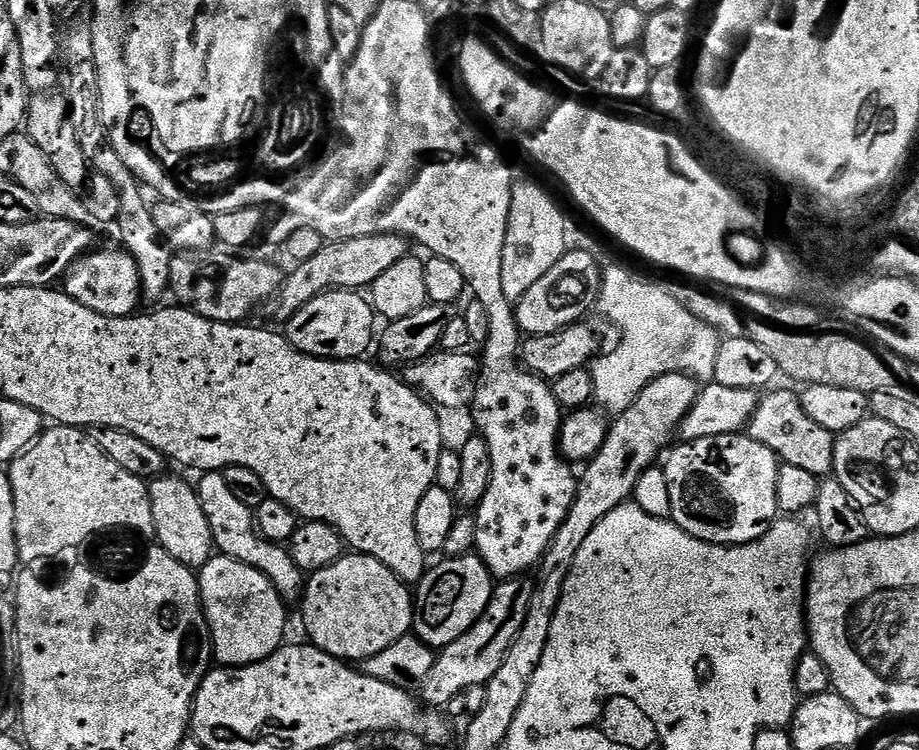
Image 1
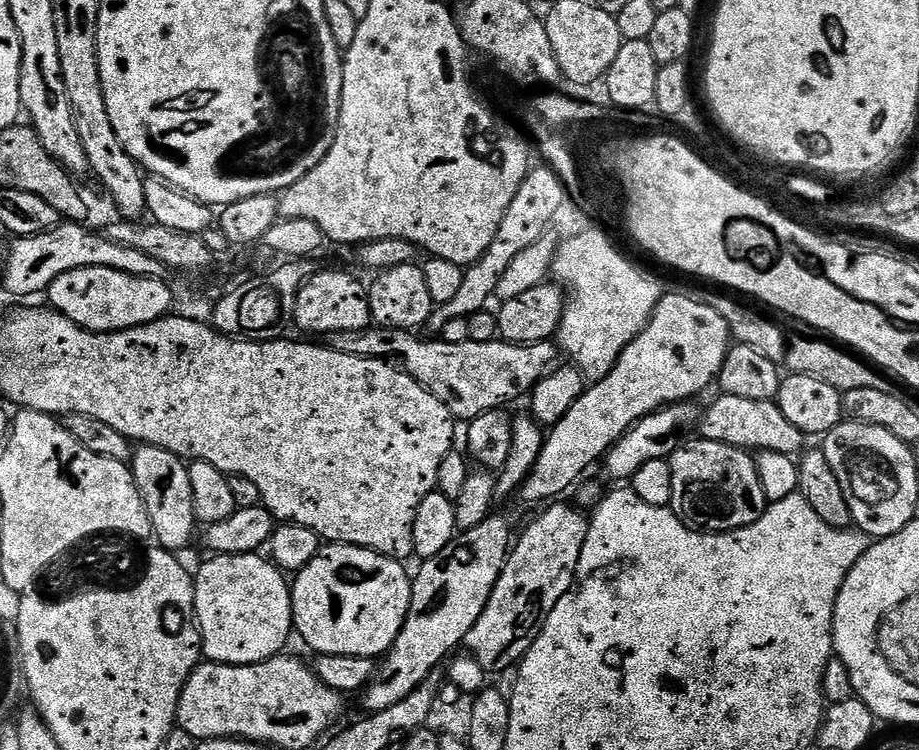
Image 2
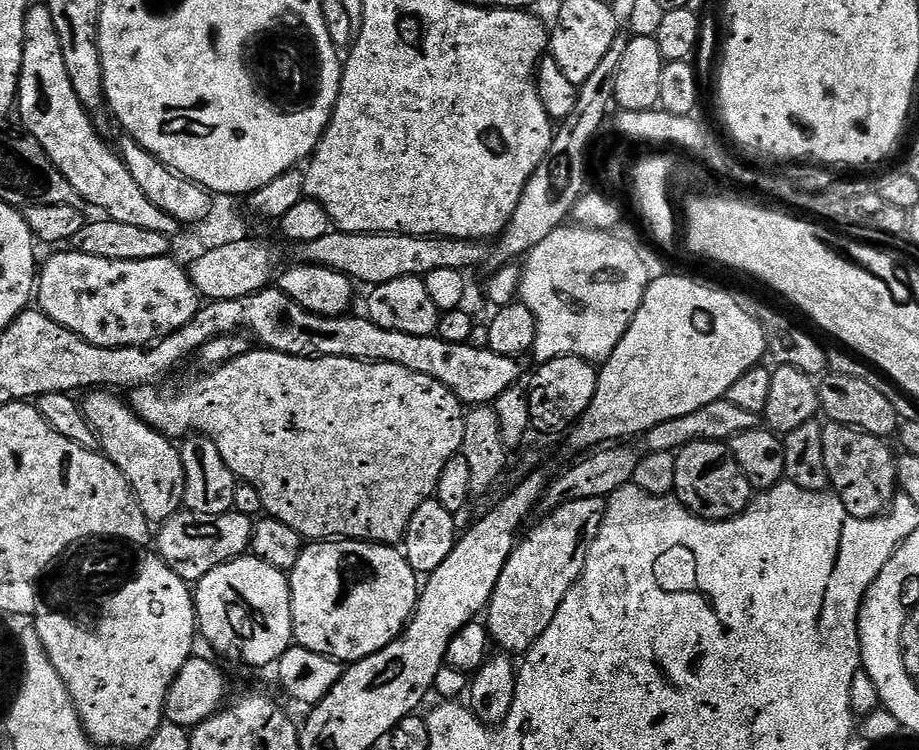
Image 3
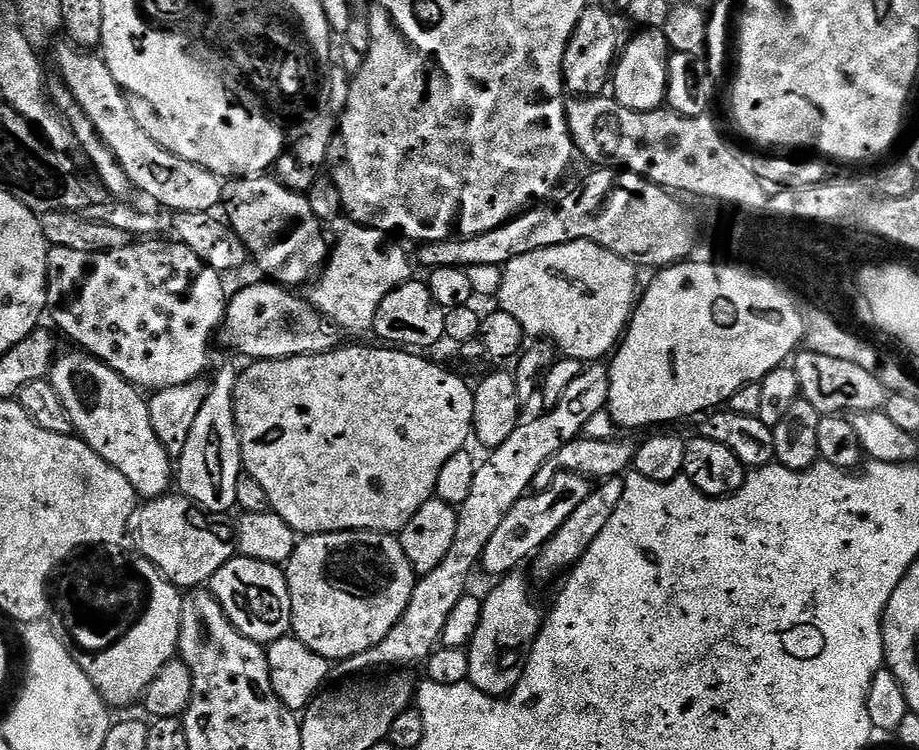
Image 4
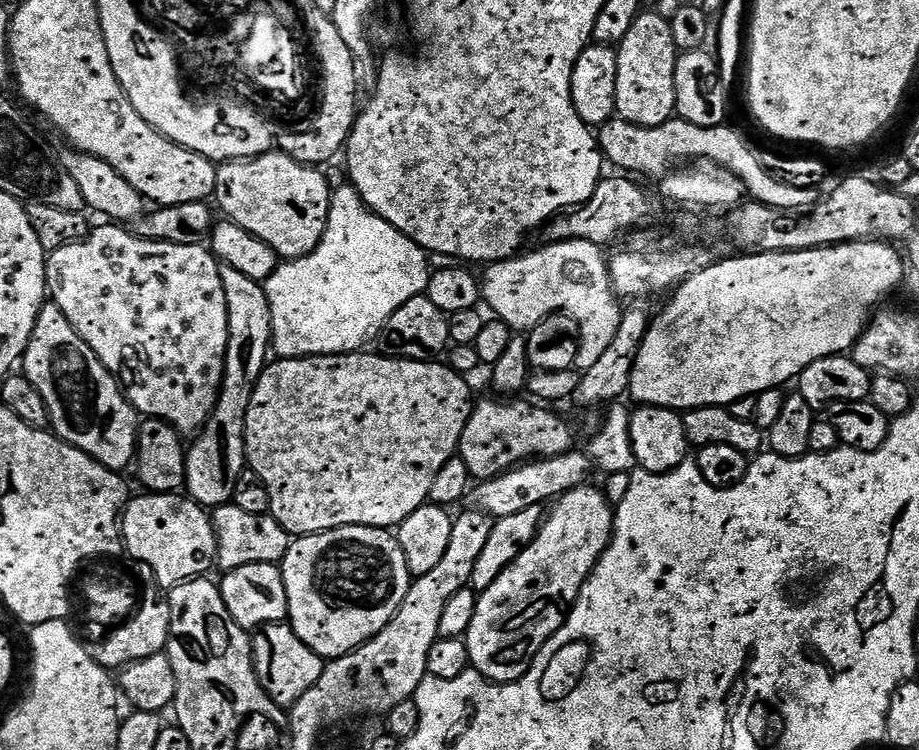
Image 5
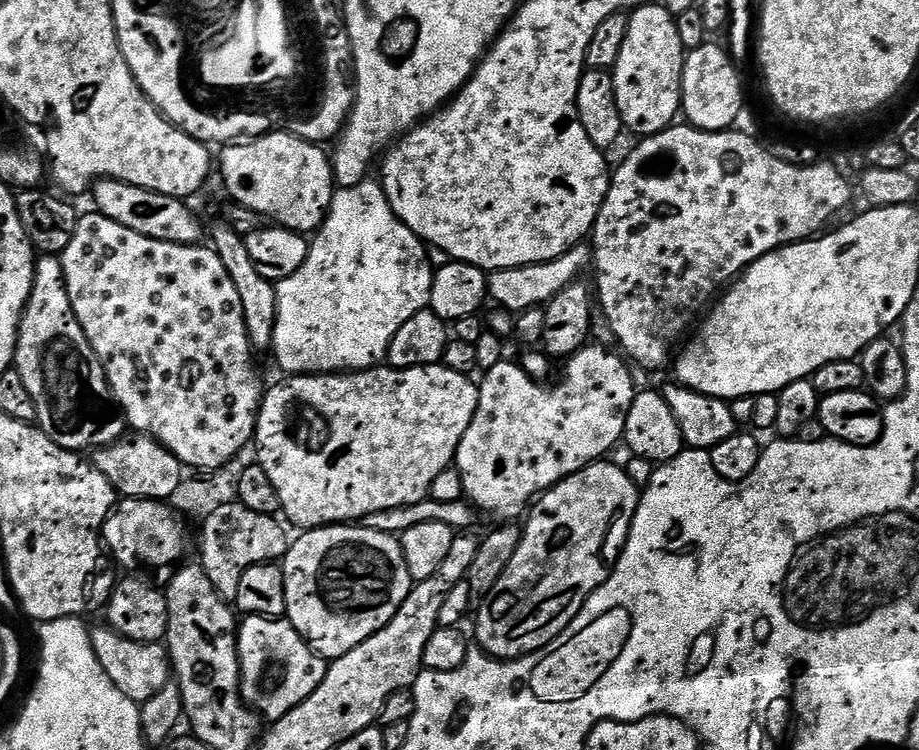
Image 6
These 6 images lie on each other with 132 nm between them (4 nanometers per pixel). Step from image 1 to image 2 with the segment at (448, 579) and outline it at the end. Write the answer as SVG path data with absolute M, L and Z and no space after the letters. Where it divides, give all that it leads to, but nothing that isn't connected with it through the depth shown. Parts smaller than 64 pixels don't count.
M493 514L478 522L474 530L460 532L452 544L442 550L440 556L425 560L419 565L421 568L414 572L412 601L406 622L393 642L392 649L383 657L384 665L375 669L370 683L363 689L365 713L381 712L402 702L402 698L406 698L418 685L429 679L433 675L432 671L453 655L452 648L459 649L463 645L466 634L474 626L474 622L478 622L482 610L486 610L486 602L490 602L490 594L502 574L513 543L514 532L512 536L512 528L508 525L507 518Z

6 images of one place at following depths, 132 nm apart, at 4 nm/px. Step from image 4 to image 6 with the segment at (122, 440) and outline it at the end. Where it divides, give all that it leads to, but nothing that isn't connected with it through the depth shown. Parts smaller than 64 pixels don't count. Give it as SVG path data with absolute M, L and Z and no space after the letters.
M44 254L36 261L34 286L20 319L14 367L18 374L22 374L22 382L26 382L26 390L30 390L30 398L34 398L36 424L40 431L46 433L58 446L69 448L72 452L83 453L84 448L88 448L87 450L104 448L125 435L124 411L113 398L112 388L108 384L102 362L98 354L94 354L74 314L74 306L70 306L70 294L66 294L64 271L55 255Z

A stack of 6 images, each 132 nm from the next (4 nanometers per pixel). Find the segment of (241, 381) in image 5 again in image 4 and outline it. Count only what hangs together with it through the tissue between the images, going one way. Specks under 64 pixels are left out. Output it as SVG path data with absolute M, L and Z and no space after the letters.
M228 364L211 377L212 389L194 418L190 438L186 438L186 450L178 458L178 488L183 495L200 505L209 514L233 511L236 508L240 463L240 431L236 428L234 390L238 368Z

